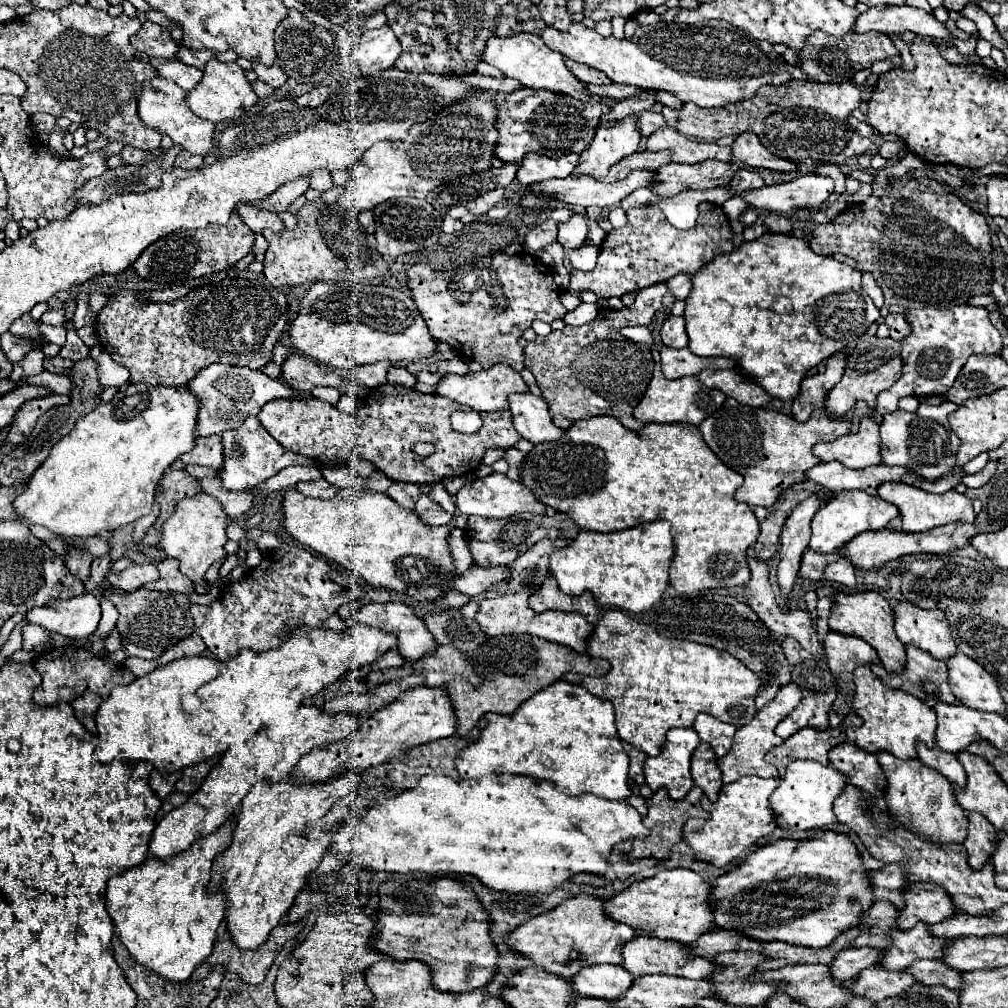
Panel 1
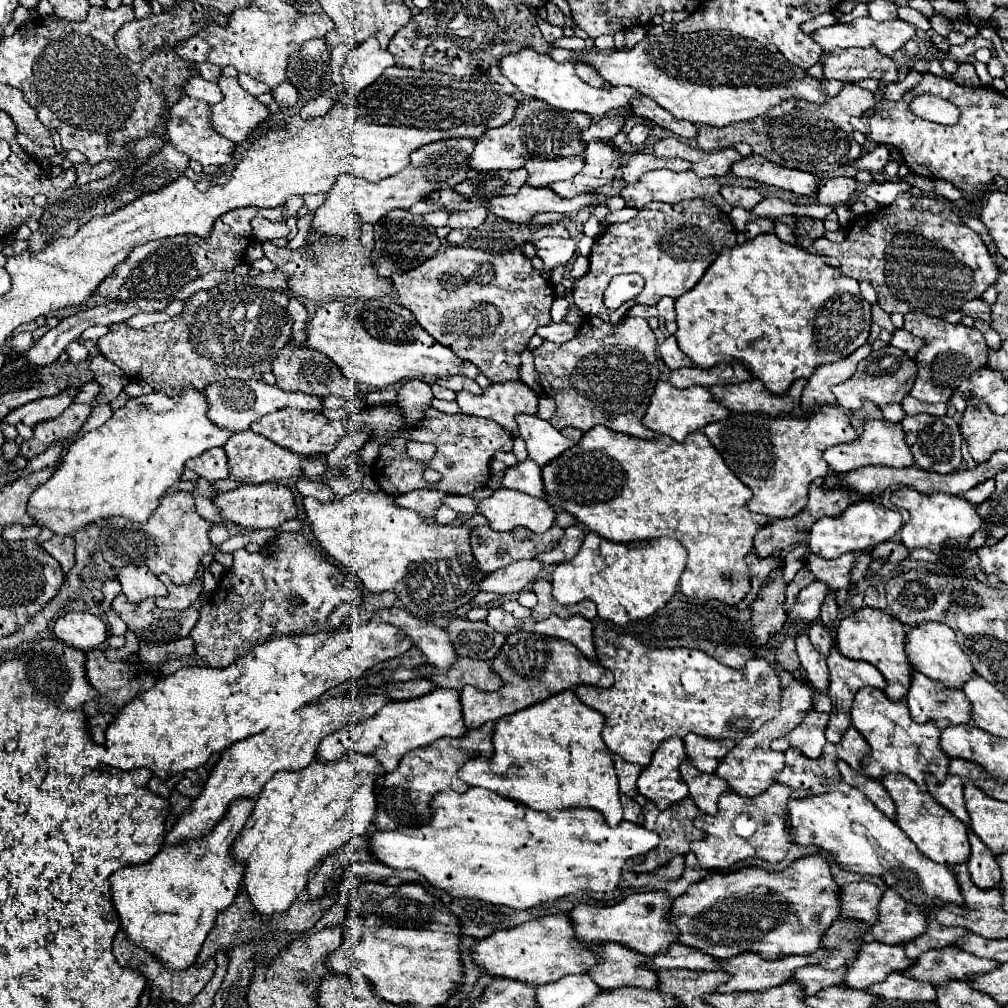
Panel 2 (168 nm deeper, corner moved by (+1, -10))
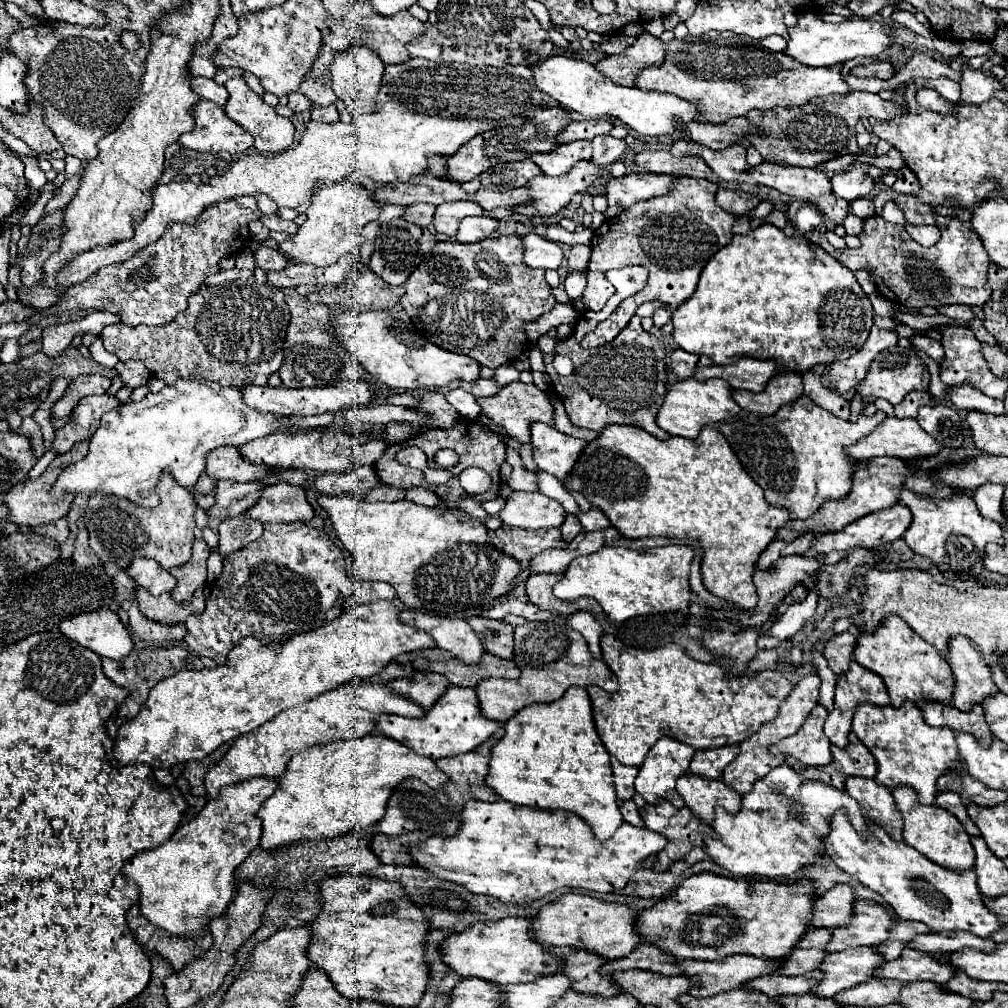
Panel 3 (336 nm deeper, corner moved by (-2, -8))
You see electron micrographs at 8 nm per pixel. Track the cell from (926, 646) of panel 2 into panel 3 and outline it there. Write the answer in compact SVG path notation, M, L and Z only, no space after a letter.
M953 637L949 645L949 665L955 673L955 695L953 707L955 709L971 709L971 705L983 703L987 697L999 693L997 685L991 679L991 669L979 647L969 641L967 637Z

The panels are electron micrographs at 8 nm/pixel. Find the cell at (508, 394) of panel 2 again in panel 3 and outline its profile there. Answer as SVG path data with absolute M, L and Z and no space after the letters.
M515 381L515 383L509 383L507 387L503 387L497 395L493 397L483 397L479 399L479 405L481 405L481 413L487 415L489 419L493 419L497 425L501 425L505 429L505 433L511 437L511 439L517 439L519 443L529 443L531 441L531 433L529 433L529 427L531 423L535 421L541 421L541 423L547 423L547 425L553 425L553 403L551 399L547 397L547 393L539 391L535 385L525 385L521 381Z

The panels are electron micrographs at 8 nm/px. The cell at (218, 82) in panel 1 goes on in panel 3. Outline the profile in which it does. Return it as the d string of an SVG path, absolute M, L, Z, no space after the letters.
M243 77L227 79L225 89L229 91L229 101L225 105L227 117L231 117L235 123L245 127L255 137L255 149L259 153L273 153L275 155L275 153L281 153L281 151L285 151L285 149L289 149L293 145L293 135L295 135L293 123L289 119L277 115L273 107L265 105L263 99L247 87Z

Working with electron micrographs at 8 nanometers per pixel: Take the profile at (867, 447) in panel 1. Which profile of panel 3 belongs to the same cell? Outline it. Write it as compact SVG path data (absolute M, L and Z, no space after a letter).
M887 417L875 431L863 437L859 443L847 447L847 453L855 459L871 459L871 457L901 457L911 461L913 457L929 457L937 455L941 449L935 445L935 439L929 437L917 419L897 419Z

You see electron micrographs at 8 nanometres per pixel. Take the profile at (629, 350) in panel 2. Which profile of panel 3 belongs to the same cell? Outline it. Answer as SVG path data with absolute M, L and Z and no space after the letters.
M625 267L619 271L607 271L605 277L615 287L613 297L607 301L607 305L599 313L585 311L581 315L581 319L577 321L573 335L569 339L557 341L557 345L555 345L555 353L567 355L573 359L573 363L575 363L573 375L569 375L569 377L557 375L557 371L553 369L553 355L543 357L547 373L551 377L553 391L563 401L571 423L577 427L601 433L601 429L605 425L625 423L625 425L641 427L657 439L669 439L671 435L665 433L663 429L659 429L655 423L657 411L663 405L663 397L667 393L667 349L663 347L663 343L657 337L643 331L641 319L635 315L627 323L627 327L613 341L609 341L603 347L597 347L597 349L581 349L579 347L579 341L582 341L585 334L593 331L601 321L607 319L611 315L611 311L623 299L631 297L633 293L637 293L645 287L647 269L645 267Z

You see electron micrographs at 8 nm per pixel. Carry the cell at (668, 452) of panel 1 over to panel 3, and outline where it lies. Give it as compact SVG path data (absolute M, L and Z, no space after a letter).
M607 425L601 435L585 447L573 473L563 485L583 493L585 499L601 509L611 519L611 525L629 539L671 537L697 541L705 551L701 563L705 589L745 611L757 605L753 571L759 555L775 539L777 529L791 519L787 509L767 505L763 489L749 477L715 425L703 427L697 439L671 437L667 441L659 441L639 427Z

